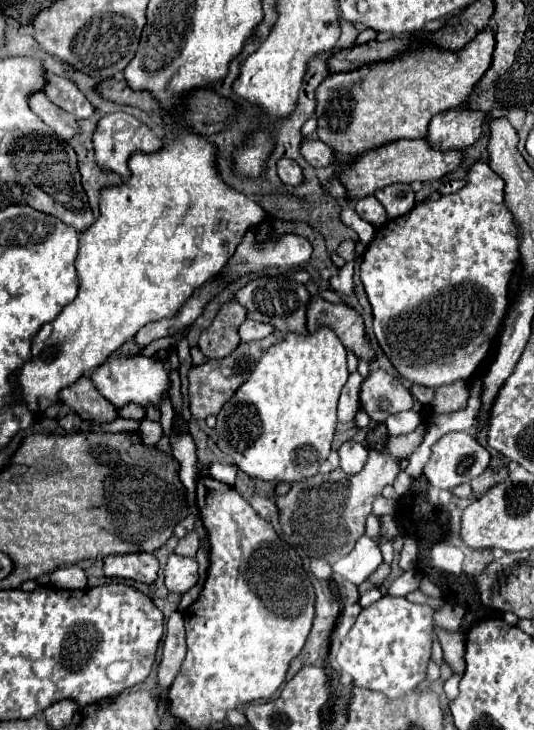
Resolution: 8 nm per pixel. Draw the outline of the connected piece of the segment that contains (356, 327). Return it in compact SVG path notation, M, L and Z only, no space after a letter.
M314 295L310 297L306 317L308 317L308 331L316 331L320 325L328 325L340 337L340 341L356 353L358 359L370 361L374 357L374 349L364 339L362 315L352 307L334 305L322 299L320 295Z

